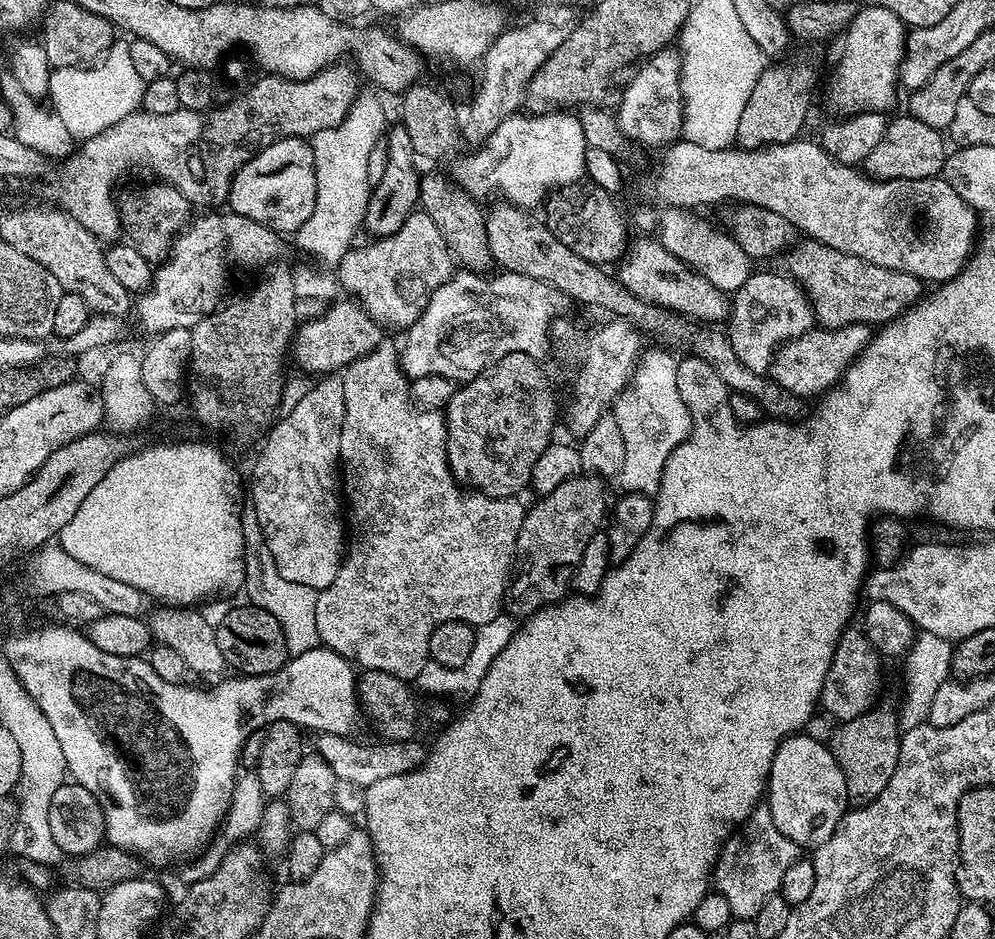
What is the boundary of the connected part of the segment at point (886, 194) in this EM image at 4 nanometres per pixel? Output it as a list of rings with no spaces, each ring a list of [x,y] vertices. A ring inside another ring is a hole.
[[[797,138],[790,142],[781,144],[771,144],[765,148],[742,148],[739,146],[731,147],[730,161],[730,187],[731,201],[744,204],[753,204],[756,210],[764,209],[775,215],[781,215],[782,218],[796,227],[797,233],[804,232],[810,240],[817,240],[820,244],[830,246],[834,250],[842,250],[846,254],[854,254],[854,258],[862,258],[866,262],[874,262],[874,266],[886,266],[890,270],[902,270],[906,274],[914,274],[919,280],[925,282],[952,282],[957,279],[956,276],[964,268],[964,263],[968,259],[972,260],[974,249],[977,247],[976,223],[978,217],[974,209],[962,198],[958,198],[958,190],[950,186],[947,180],[931,176],[930,178],[918,178],[917,180],[873,180],[871,176],[865,174],[859,167],[852,164],[843,164],[838,162],[833,156],[824,149],[823,143],[812,140]]]

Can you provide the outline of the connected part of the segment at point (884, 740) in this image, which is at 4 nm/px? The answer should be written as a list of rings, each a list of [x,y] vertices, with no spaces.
[[[873,710],[864,712],[858,718],[845,720],[832,732],[830,747],[838,766],[842,766],[842,774],[846,778],[846,790],[849,801],[859,806],[869,804],[882,790],[886,790],[886,782],[890,782],[890,774],[894,774],[894,766],[898,766],[898,720],[888,712]]]

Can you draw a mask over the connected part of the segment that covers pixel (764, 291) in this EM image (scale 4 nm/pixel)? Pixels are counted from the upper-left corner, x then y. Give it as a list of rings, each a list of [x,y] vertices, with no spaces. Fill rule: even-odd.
[[[753,271],[731,300],[732,313],[728,316],[726,331],[730,346],[734,346],[734,354],[738,354],[738,362],[742,362],[746,370],[767,373],[775,352],[814,326],[812,301],[805,285],[780,272]]]

